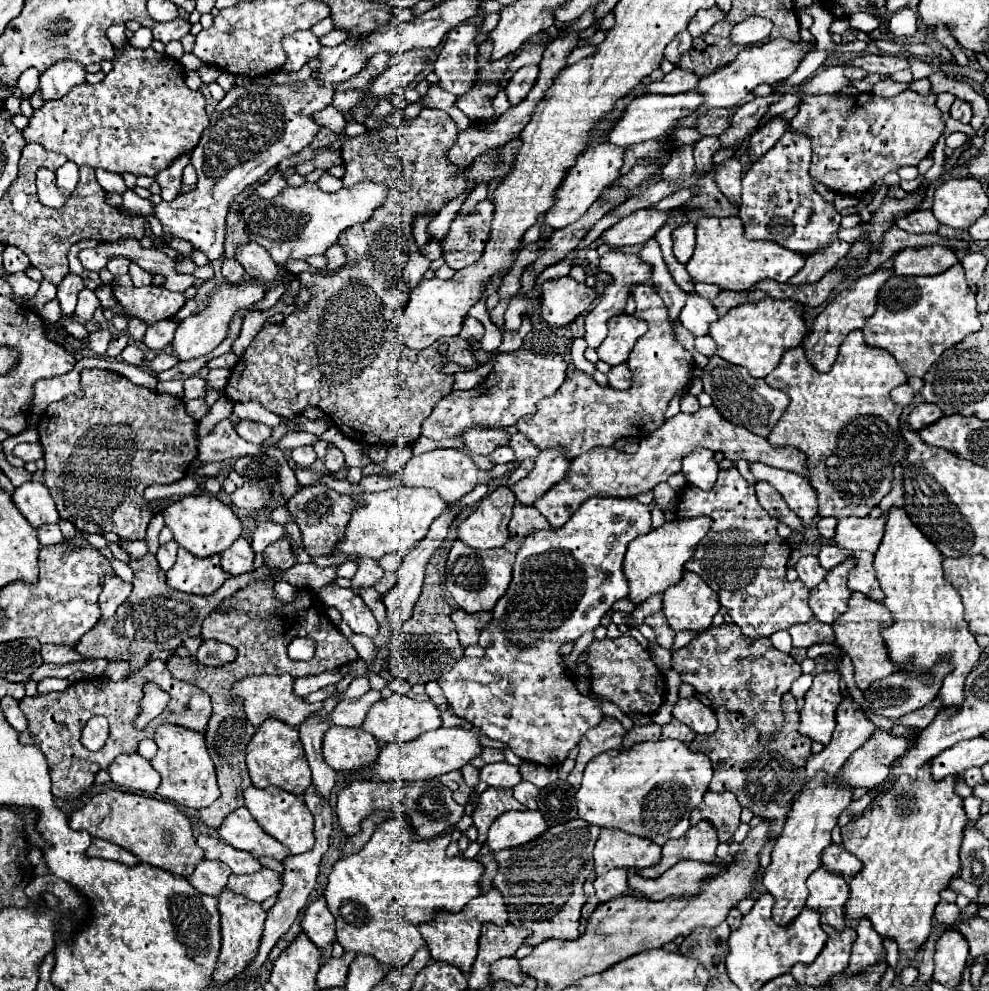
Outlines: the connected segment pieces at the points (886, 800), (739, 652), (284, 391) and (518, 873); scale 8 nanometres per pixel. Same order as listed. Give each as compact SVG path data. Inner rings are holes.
M924 766L924 770L918 770L916 778L902 776L896 780L890 790L878 794L862 814L842 828L844 848L862 860L862 870L848 880L850 898L844 904L844 916L846 920L868 918L882 938L890 938L898 944L904 960L914 960L916 952L926 942L934 906L940 902L940 892L948 888L950 880L960 870L958 850L968 818L962 808L962 798L954 794L954 782L954 776L942 782L932 780L928 766Z
M720 624L716 626L716 636L714 632L702 632L700 636L694 636L692 642L680 650L672 652L672 668L680 674L682 682L692 684L700 694L708 696L712 700L714 708L732 708L732 712L740 712L762 734L762 744L766 744L772 736L772 732L778 732L782 728L782 710L780 710L780 700L782 696L790 690L792 682L802 674L800 664L790 656L772 646L770 640L748 640L736 624Z
M324 108L316 114L316 122L320 126L330 128L338 138L342 138L342 158L346 174L342 176L342 182L346 188L360 180L376 180L382 184L388 184L392 190L388 194L388 200L384 206L380 206L372 218L364 224L352 226L340 234L342 248L348 256L348 264L336 270L330 276L324 274L312 274L302 272L298 276L300 284L312 290L312 296L301 312L294 312L284 320L284 324L266 324L256 338L252 340L250 348L242 354L238 364L232 368L230 380L224 388L224 394L234 402L246 402L246 400L258 400L266 410L282 416L292 418L304 412L308 406L320 408L336 428L350 440L370 446L394 446L394 440L406 440L414 442L420 436L422 422L430 416L434 404L444 398L448 392L452 392L454 374L444 374L442 366L446 362L454 362L462 366L464 370L474 370L478 366L476 358L472 356L470 344L462 340L460 336L438 340L436 344L428 346L426 350L410 350L404 344L404 338L396 330L396 320L402 316L412 288L416 288L424 276L424 272L430 268L430 260L420 254L414 236L412 236L412 222L418 218L424 210L440 210L450 200L454 200L458 194L466 192L468 186L480 184L480 182L502 182L506 174L512 170L516 152L520 148L520 138L510 140L498 150L492 150L484 156L478 156L476 162L470 168L456 168L448 158L448 148L454 146L454 140L458 138L458 128L454 120L442 112L432 108L422 108L416 118L404 118L400 116L386 116L380 120L380 126L374 130L366 130L360 136L346 136L344 126L346 120L336 112L336 108ZM446 344L446 354L440 352L440 346Z
M576 818L568 824L552 826L548 832L544 832L544 836L540 836L540 840L532 840L532 844L524 844L524 848L510 848L510 850L502 850L502 852L494 854L498 860L498 874L494 878L494 886L504 896L510 922L514 926L532 930L532 936L526 938L528 946L538 946L550 938L558 938L558 940L580 938L578 922L580 922L582 906L586 904L582 886L588 880L590 872L594 870L592 850L594 850L594 842L598 840L598 832L600 832L598 826L592 826L592 824Z

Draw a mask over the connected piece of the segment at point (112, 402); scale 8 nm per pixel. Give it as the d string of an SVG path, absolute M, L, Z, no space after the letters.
M82 370L80 374L80 388L82 388L82 396L66 396L54 404L50 404L46 408L46 412L40 416L40 422L38 422L38 432L40 432L40 444L44 448L44 460L46 460L46 474L44 474L44 480L46 480L46 486L56 502L56 508L58 508L58 514L62 520L68 520L72 522L78 530L84 530L84 532L114 532L118 534L120 538L124 540L142 540L146 536L146 528L148 528L148 522L150 518L154 516L156 508L152 506L152 512L150 512L150 504L146 504L142 500L142 492L152 486L152 484L172 484L180 478L186 476L186 470L188 466L192 464L192 460L196 458L196 442L198 442L198 436L196 436L196 420L190 418L186 414L186 408L184 408L184 402L180 398L174 398L170 394L158 394L158 392L150 392L148 388L144 386L138 386L134 382L130 382L128 378L116 374L116 372L110 372L110 370Z

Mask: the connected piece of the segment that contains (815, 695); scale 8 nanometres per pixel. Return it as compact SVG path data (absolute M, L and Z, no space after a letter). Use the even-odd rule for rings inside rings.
M836 670L816 674L804 698L806 702L800 710L798 732L826 746L836 726L836 706L842 700L840 674Z

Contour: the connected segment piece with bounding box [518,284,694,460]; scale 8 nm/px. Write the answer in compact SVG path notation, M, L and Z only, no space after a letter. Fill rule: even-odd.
M636 284L632 288L632 298L636 302L634 316L646 320L650 328L628 358L628 368L632 372L630 390L598 390L596 380L584 372L568 376L554 396L540 400L534 416L518 420L518 430L524 432L536 448L564 448L564 456L572 460L590 448L614 446L620 438L644 438L664 424L664 412L676 392L682 394L688 390L694 358L674 338L668 310L660 294L652 284ZM654 354L658 354L658 358L650 358Z

